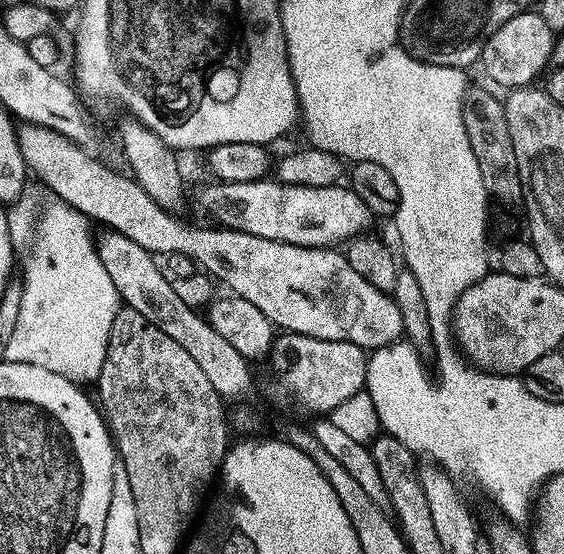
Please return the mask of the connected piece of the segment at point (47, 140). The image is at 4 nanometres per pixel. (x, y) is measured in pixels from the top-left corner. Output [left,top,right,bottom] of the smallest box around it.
[17,124,403,352]

